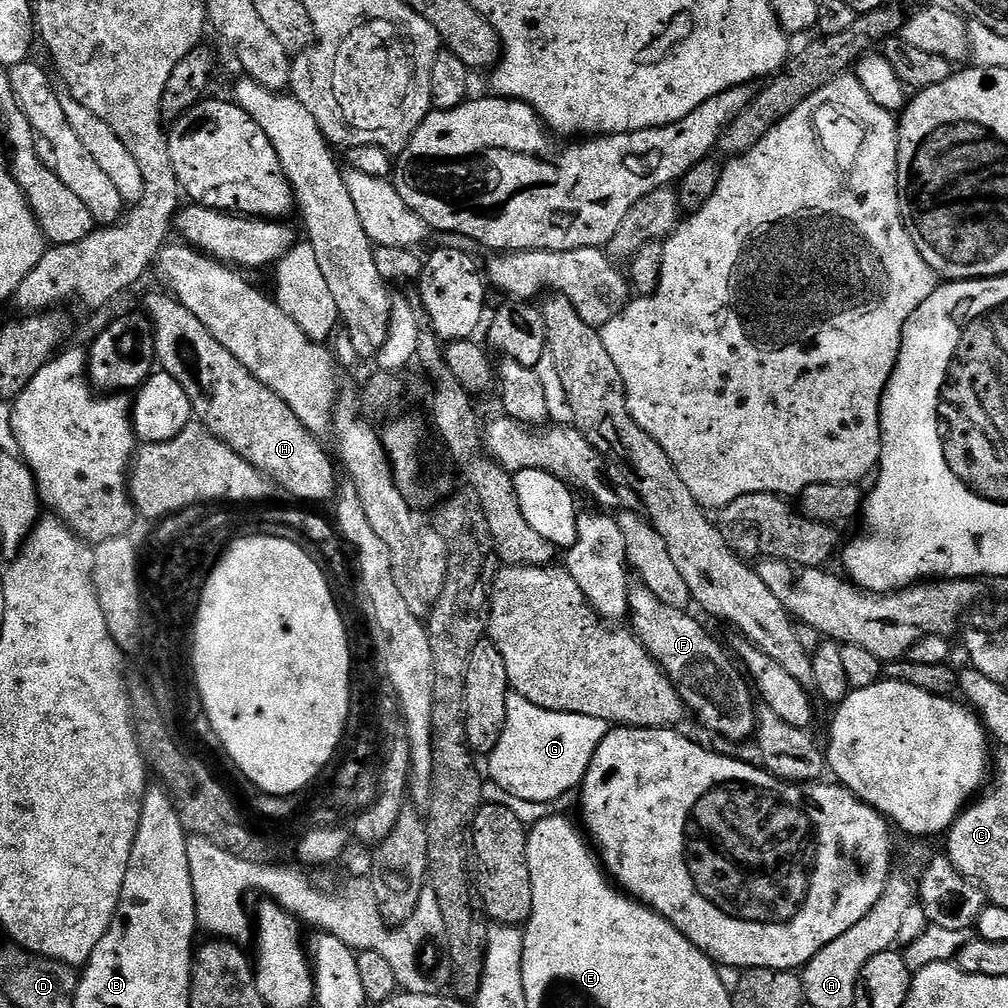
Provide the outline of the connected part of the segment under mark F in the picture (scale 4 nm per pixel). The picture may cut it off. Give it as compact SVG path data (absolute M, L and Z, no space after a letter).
M633 583L628 589L628 614L630 617L630 630L646 646L646 650L660 663L670 682L678 690L685 709L694 715L695 723L706 726L706 730L712 730L730 740L748 742L756 734L756 704L754 692L746 679L745 673L728 658L723 648L715 638L699 624L689 613L682 608L666 606L650 594L650 590L644 584Z

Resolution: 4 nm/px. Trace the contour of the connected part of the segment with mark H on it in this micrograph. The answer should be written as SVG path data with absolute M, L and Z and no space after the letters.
M150 294L144 300L144 306L154 330L152 350L161 368L186 391L190 400L193 419L203 425L208 432L224 441L235 453L250 462L273 485L282 488L288 495L306 502L329 502L335 497L338 487L336 466L325 450L318 444L319 440L303 422L290 410L278 394L262 385L249 374L244 366L212 334L196 315L186 306L170 295Z

